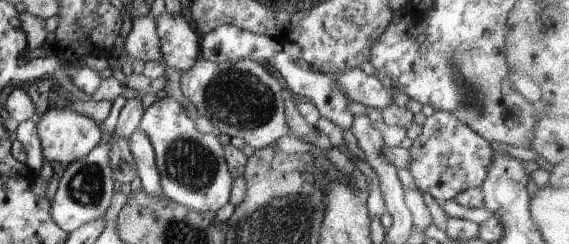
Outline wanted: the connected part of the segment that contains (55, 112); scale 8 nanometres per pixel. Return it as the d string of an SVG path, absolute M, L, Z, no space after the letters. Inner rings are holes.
M50 107L36 121L38 135L44 157L51 162L60 162L67 166L93 150L101 140L100 125L92 118L83 116L70 107Z

